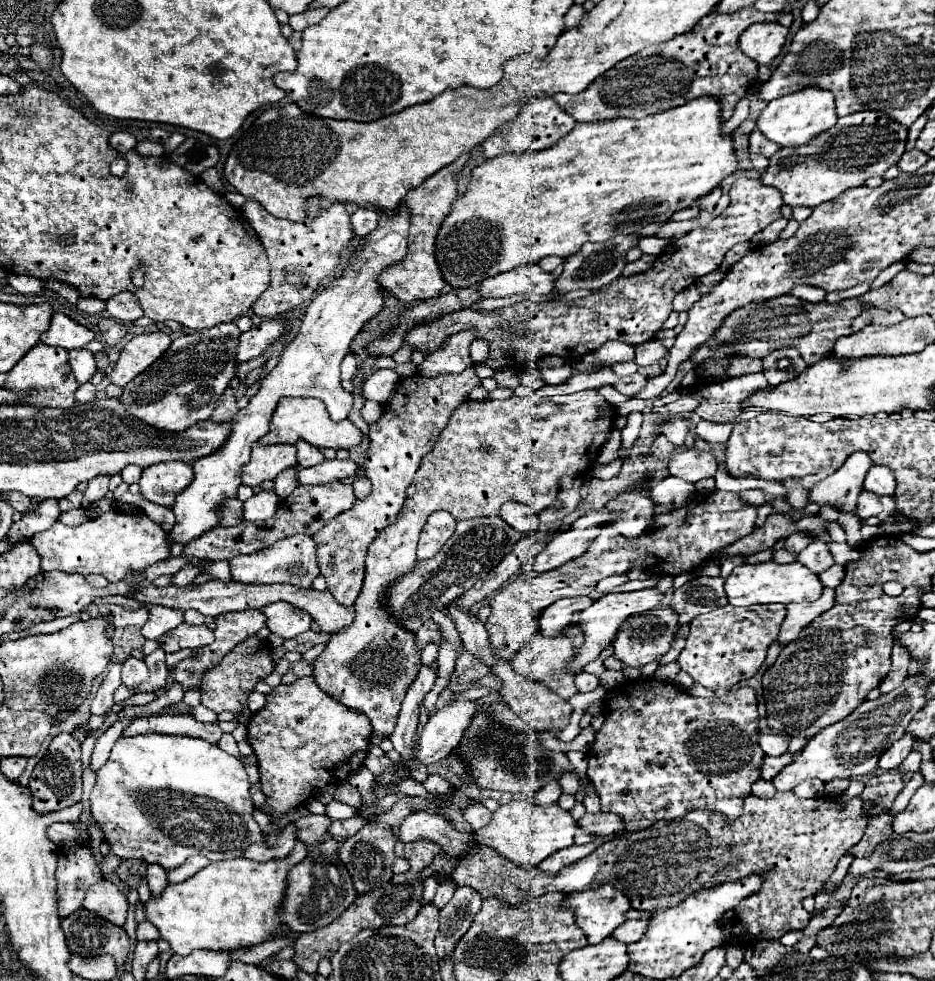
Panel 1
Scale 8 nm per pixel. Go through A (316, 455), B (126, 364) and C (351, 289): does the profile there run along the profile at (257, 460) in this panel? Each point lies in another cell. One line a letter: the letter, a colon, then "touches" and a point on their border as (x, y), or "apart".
A: touches (296, 453)
B: apart
C: touches (247, 461)

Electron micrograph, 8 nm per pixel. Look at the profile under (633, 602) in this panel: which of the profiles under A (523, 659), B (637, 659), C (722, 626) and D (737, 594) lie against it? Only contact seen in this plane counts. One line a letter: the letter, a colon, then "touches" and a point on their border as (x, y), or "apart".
A: touches (566, 663)
B: touches (635, 615)
C: apart
D: apart

